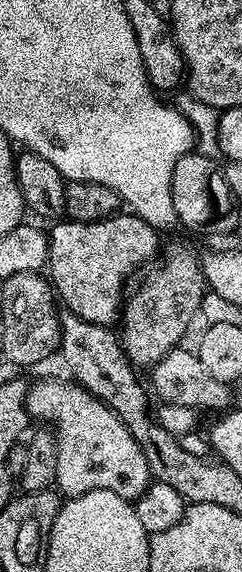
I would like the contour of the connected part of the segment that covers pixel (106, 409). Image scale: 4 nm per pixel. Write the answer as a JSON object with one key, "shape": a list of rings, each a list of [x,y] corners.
{"shape":[[[65,380],[31,384],[26,394],[26,410],[31,418],[38,420],[39,417],[42,420],[40,422],[52,426],[57,445],[54,477],[57,488],[63,494],[66,492],[67,498],[103,489],[116,491],[116,495],[133,502],[152,483],[144,451],[138,446],[125,423],[118,418],[118,414],[105,401],[73,380]]]}

